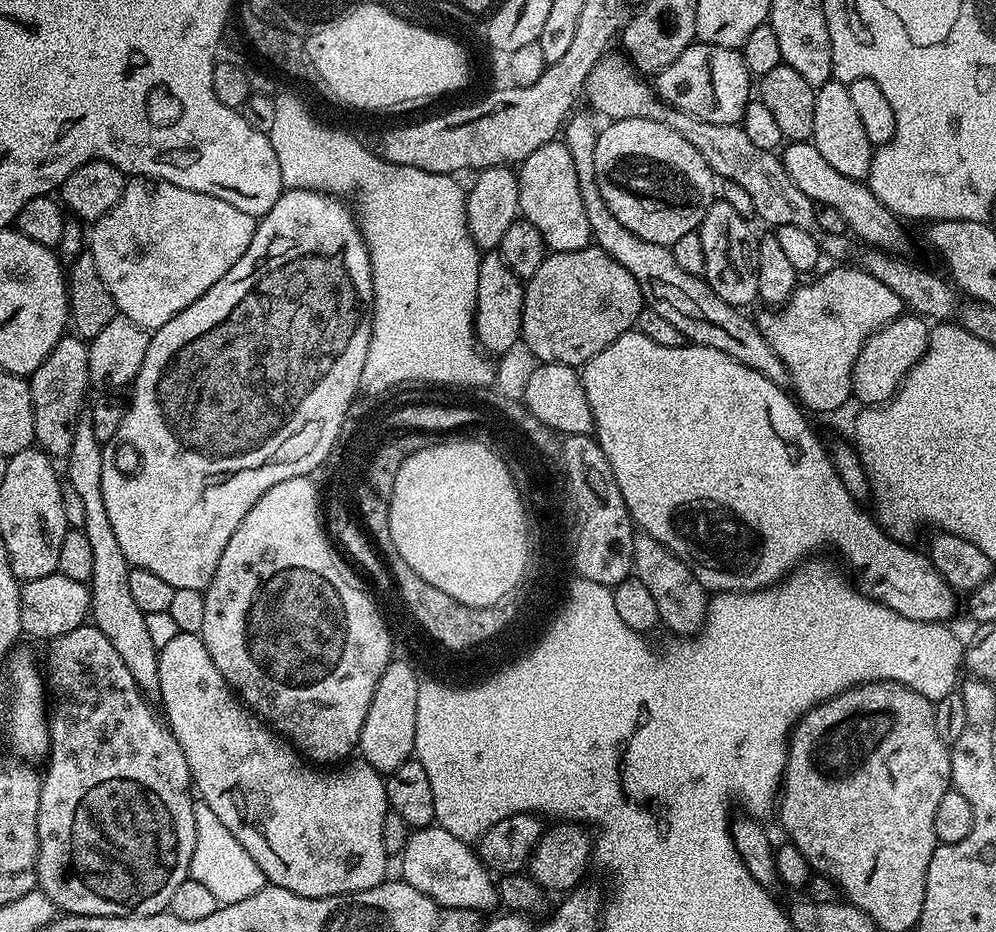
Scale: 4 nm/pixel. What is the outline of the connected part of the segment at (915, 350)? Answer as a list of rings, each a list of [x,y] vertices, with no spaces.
[[[902,314],[896,320],[890,320],[887,324],[884,325],[883,328],[877,329],[876,332],[873,332],[871,336],[869,336],[867,342],[862,346],[860,353],[858,354],[858,358],[854,362],[854,366],[852,367],[852,394],[853,397],[858,401],[861,400],[861,405],[864,406],[879,406],[886,403],[888,400],[892,399],[895,396],[897,390],[900,388],[900,383],[906,378],[906,374],[910,371],[913,366],[920,361],[920,359],[924,356],[924,351],[928,349],[928,333],[930,331],[930,324],[925,317],[917,316],[915,314]]]

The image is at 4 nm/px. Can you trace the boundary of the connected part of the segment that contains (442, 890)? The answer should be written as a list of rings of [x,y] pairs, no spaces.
[[[439,826],[418,828],[409,835],[402,858],[400,876],[414,890],[426,894],[441,909],[461,908],[488,914],[498,904],[497,881],[481,860],[476,857],[473,845],[467,840],[454,838]]]

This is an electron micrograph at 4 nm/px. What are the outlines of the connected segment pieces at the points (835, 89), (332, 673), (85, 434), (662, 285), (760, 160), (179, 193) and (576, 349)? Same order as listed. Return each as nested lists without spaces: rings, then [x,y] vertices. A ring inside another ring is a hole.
[[[833,78],[816,89],[811,143],[815,144],[818,154],[822,154],[822,158],[826,158],[826,162],[830,162],[834,170],[838,170],[838,174],[846,174],[846,178],[855,180],[864,180],[867,177],[874,146],[870,138],[866,138],[866,130],[858,118],[845,81]]]
[[[295,476],[286,482],[278,482],[278,486],[274,486],[266,494],[262,494],[262,498],[258,498],[258,502],[250,510],[250,514],[246,514],[246,518],[242,518],[242,522],[238,526],[238,530],[234,530],[230,542],[226,542],[226,550],[222,550],[218,570],[214,570],[214,578],[208,583],[204,592],[206,615],[202,622],[202,630],[198,635],[203,640],[210,658],[214,658],[214,666],[218,666],[228,687],[273,732],[287,740],[300,753],[301,757],[320,766],[336,766],[348,758],[343,758],[343,756],[350,755],[359,745],[362,726],[366,722],[366,714],[370,710],[370,702],[374,698],[382,674],[388,665],[393,663],[393,659],[388,656],[388,637],[384,634],[384,629],[388,624],[385,618],[380,617],[380,612],[376,609],[377,601],[375,599],[372,601],[368,597],[367,590],[360,585],[359,578],[352,573],[353,565],[345,559],[341,549],[329,535],[325,517],[322,515],[322,498],[320,502],[320,496],[316,493],[312,482],[307,476]]]
[[[91,415],[78,417],[72,430],[70,450],[66,457],[68,463],[67,487],[73,488],[82,497],[82,514],[84,515],[83,532],[90,538],[90,551],[94,553],[94,570],[90,581],[92,603],[90,605],[91,623],[102,634],[114,650],[118,650],[122,662],[126,662],[126,670],[130,670],[134,682],[145,694],[156,694],[160,691],[158,678],[159,651],[150,639],[150,630],[146,630],[144,612],[138,610],[133,596],[130,595],[130,574],[126,554],[118,546],[118,538],[114,538],[114,530],[110,526],[110,518],[106,515],[106,502],[102,498],[102,466],[106,462],[105,449],[94,438]]]
[[[667,244],[654,245],[654,260],[658,264],[658,286],[656,286],[656,296],[658,300],[654,301],[650,307],[666,322],[671,322],[673,326],[678,326],[682,330],[685,341],[693,344],[701,344],[714,350],[722,350],[722,354],[730,354],[738,362],[758,370],[770,382],[784,386],[789,383],[788,371],[784,363],[770,350],[770,346],[760,334],[760,329],[755,323],[752,324],[743,316],[741,309],[730,302],[722,302],[718,294],[714,294],[708,281],[695,276],[686,274],[678,262],[674,262],[674,254],[671,247]]]
[[[605,54],[596,61],[596,65],[588,71],[584,82],[583,95],[588,96],[592,112],[607,118],[609,121],[626,118],[646,118],[657,120],[670,130],[682,134],[702,158],[706,158],[706,166],[710,166],[713,176],[729,184],[742,186],[746,194],[754,201],[754,210],[759,219],[764,219],[771,226],[798,226],[798,230],[815,233],[817,205],[812,203],[794,182],[790,182],[790,174],[786,174],[784,161],[776,152],[762,150],[762,146],[754,146],[750,138],[746,138],[740,124],[715,124],[706,122],[673,108],[671,104],[660,99],[655,87],[648,84],[643,75],[624,56]],[[644,79],[644,80],[643,80]]]
[[[132,178],[125,183],[122,198],[118,198],[116,205],[91,225],[90,251],[94,266],[98,266],[98,278],[106,282],[117,313],[130,318],[130,322],[142,329],[155,330],[170,322],[174,314],[186,310],[190,302],[198,302],[198,298],[246,254],[257,223],[257,217],[242,214],[238,206],[230,206],[230,202],[222,202],[222,198],[186,190],[165,180]]]
[[[604,248],[548,252],[524,285],[522,344],[545,364],[583,366],[610,342],[633,331],[645,304],[634,274]]]

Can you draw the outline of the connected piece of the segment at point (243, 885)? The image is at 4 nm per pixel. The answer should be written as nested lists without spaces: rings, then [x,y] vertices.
[[[203,802],[194,807],[194,826],[196,827],[196,845],[190,862],[191,879],[202,882],[202,886],[210,889],[214,894],[217,905],[227,906],[234,902],[242,902],[242,898],[250,898],[250,894],[258,894],[258,890],[264,887],[266,881],[262,870],[258,870],[258,864],[242,850],[242,842],[222,826],[218,814],[210,810]]]

